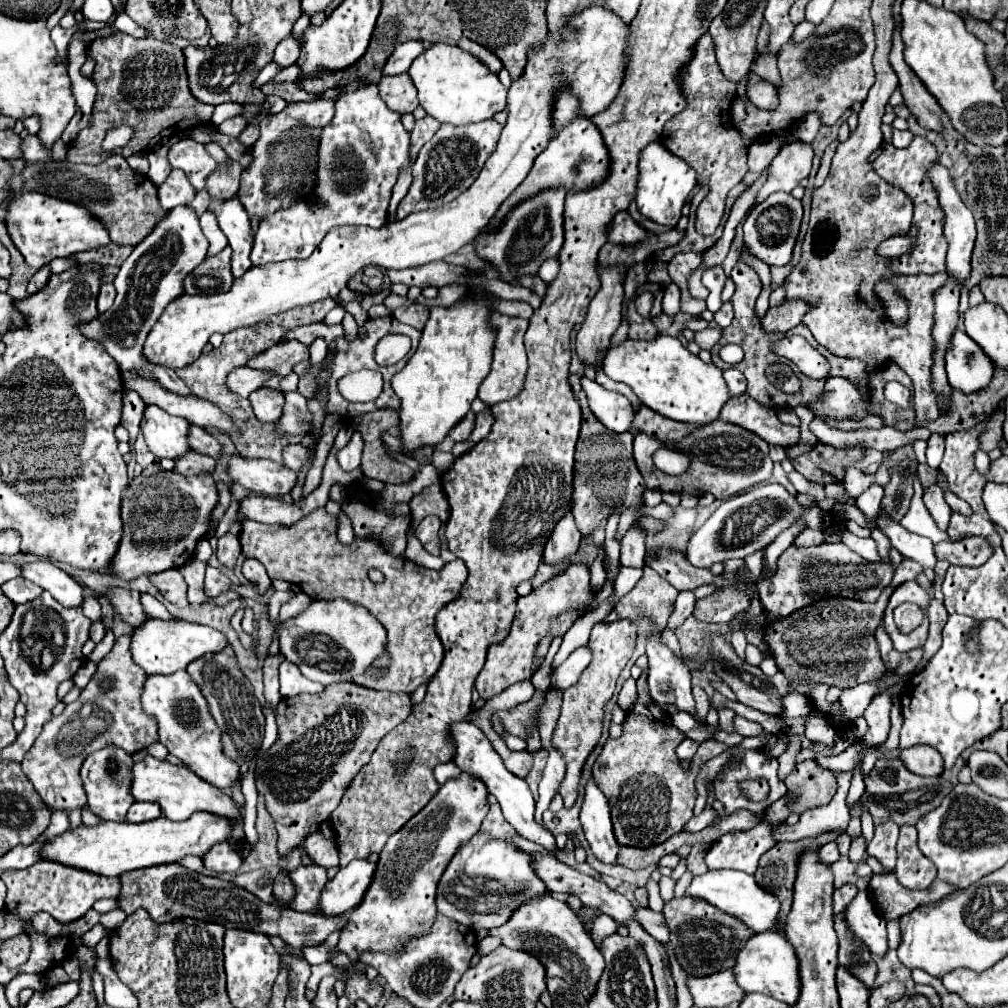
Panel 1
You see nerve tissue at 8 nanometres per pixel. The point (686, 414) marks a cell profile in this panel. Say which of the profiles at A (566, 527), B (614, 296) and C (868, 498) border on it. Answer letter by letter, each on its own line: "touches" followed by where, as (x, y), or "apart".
A: apart
B: touches (604, 353)
C: apart

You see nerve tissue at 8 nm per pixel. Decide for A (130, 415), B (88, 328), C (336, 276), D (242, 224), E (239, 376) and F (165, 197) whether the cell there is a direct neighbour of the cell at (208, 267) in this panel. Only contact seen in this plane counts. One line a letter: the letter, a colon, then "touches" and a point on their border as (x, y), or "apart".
A: apart
B: touches (192, 272)
C: touches (211, 293)
D: touches (230, 261)
E: apart
F: apart

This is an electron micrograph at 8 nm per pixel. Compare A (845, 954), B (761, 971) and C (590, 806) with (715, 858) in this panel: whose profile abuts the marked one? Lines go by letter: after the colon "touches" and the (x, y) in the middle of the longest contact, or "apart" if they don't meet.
A: apart
B: apart
C: apart

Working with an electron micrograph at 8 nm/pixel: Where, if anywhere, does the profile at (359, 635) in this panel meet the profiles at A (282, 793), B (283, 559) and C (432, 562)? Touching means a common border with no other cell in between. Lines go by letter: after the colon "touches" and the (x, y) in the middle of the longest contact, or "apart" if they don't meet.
A: touches (338, 682)
B: touches (373, 616)
C: apart

